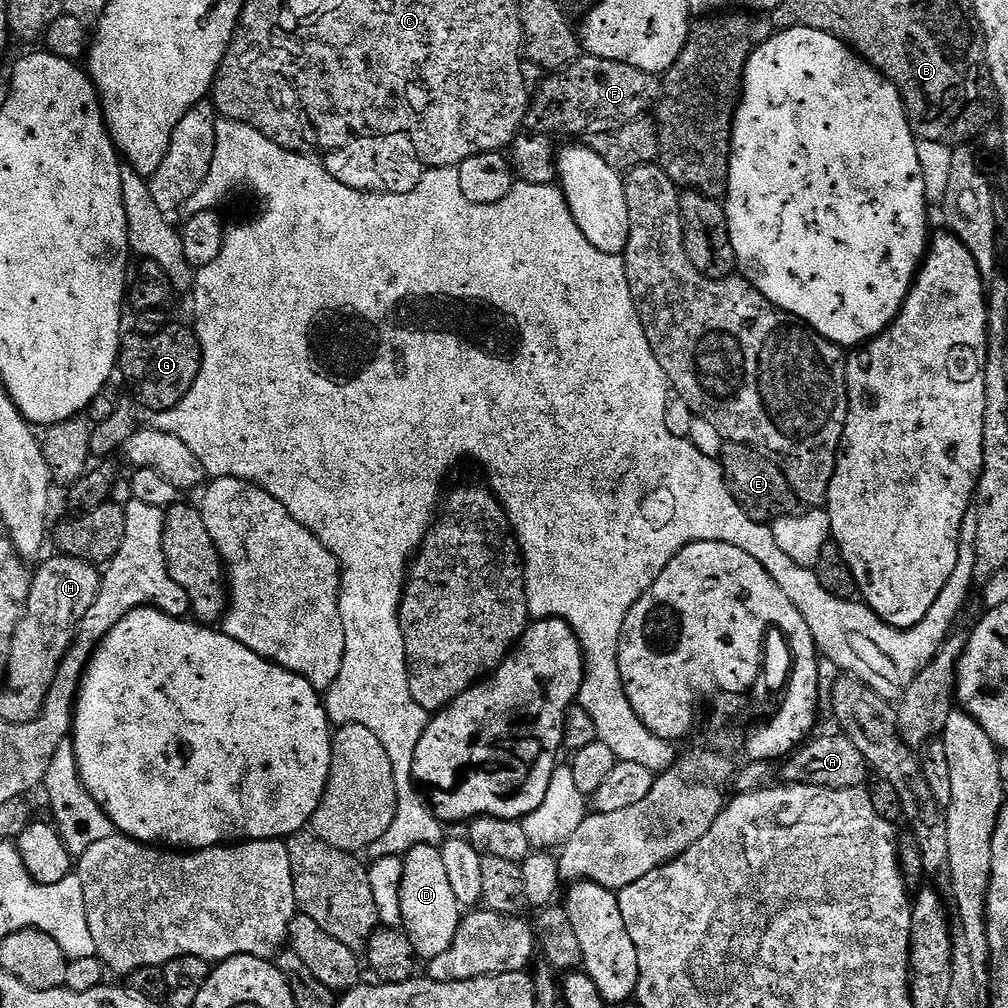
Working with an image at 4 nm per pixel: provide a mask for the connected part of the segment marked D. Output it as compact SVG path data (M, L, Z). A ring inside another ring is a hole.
M434 844L414 846L402 858L404 869L400 888L402 931L408 935L417 957L427 962L442 954L450 942L462 919L462 906L454 898L454 889L450 886L450 877L446 875L446 865L442 863L442 854Z

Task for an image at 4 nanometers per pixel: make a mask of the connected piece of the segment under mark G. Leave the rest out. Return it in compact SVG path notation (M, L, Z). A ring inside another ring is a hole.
M171 324L151 334L129 331L129 336L127 333L120 341L119 375L124 375L125 382L137 396L135 399L141 405L144 403L152 414L163 414L171 408L179 408L190 386L194 386L202 366L202 346L195 331L191 327Z

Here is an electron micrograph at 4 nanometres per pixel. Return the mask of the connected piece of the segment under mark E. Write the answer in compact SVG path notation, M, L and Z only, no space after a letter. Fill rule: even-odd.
M725 443L718 457L718 463L720 469L724 471L724 481L730 494L754 522L771 525L772 521L780 516L789 514L800 516L805 512L806 506L794 495L782 470L778 470L778 466L772 460L750 446Z

